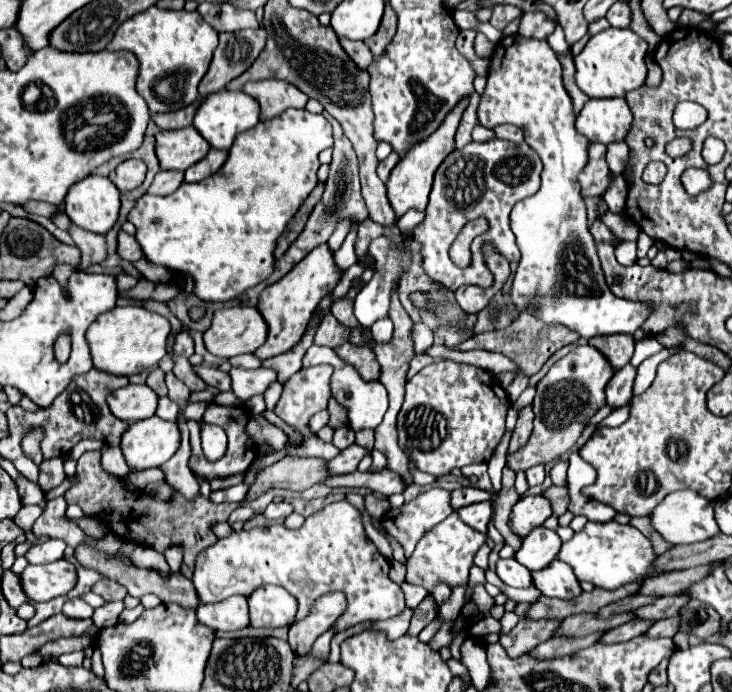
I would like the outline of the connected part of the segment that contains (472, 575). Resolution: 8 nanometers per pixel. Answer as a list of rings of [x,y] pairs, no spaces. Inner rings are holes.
[[[472,566],[469,572],[469,581],[467,586],[467,592],[465,592],[465,602],[471,601],[471,596],[473,596],[473,588],[477,584],[485,584],[484,569]]]

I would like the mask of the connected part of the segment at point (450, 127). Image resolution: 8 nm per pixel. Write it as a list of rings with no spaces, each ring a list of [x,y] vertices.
[[[461,100],[461,104],[457,104],[457,108],[453,108],[453,112],[449,112],[449,116],[445,116],[445,120],[441,122],[441,128],[437,128],[437,132],[433,132],[431,136],[421,140],[415,148],[411,148],[407,152],[407,156],[401,158],[397,162],[397,166],[391,170],[391,176],[385,184],[385,188],[387,188],[389,202],[391,202],[397,216],[403,216],[409,208],[425,210],[427,196],[429,196],[429,190],[433,184],[433,174],[437,172],[441,162],[455,150],[455,132],[457,132],[461,114],[467,104],[469,104],[469,100]]]

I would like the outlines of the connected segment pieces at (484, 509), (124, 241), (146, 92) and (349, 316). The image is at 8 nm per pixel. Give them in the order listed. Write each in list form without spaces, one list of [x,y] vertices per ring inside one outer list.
[[[479,502],[473,506],[463,506],[459,508],[459,516],[465,524],[469,524],[471,528],[479,530],[479,532],[487,532],[489,520],[491,520],[491,502]]]
[[[119,232],[119,248],[117,248],[117,252],[119,252],[121,258],[125,258],[129,262],[137,262],[137,260],[143,258],[143,250],[141,250],[139,242],[133,236],[129,236],[127,232]]]
[[[147,8],[145,12],[135,14],[125,24],[121,24],[107,48],[129,50],[137,56],[137,92],[147,100],[149,110],[155,114],[181,110],[199,98],[197,86],[211,64],[217,44],[217,32],[213,32],[213,28],[201,20],[199,12]]]
[[[343,296],[343,298],[337,300],[337,302],[333,302],[331,314],[333,314],[341,324],[345,324],[345,326],[349,326],[349,328],[353,330],[349,342],[363,344],[363,338],[361,338],[361,332],[359,332],[361,326],[357,324],[357,320],[355,320],[355,316],[353,316],[353,302],[351,302],[347,296]]]

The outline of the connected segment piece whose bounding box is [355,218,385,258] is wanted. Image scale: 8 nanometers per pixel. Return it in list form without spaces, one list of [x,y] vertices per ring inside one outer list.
[[[363,220],[361,224],[359,224],[359,236],[357,236],[357,242],[355,242],[355,254],[361,258],[361,256],[365,256],[367,254],[367,250],[369,250],[369,244],[375,240],[375,238],[379,238],[379,236],[383,236],[383,232],[385,232],[385,226],[383,224],[377,224],[377,222],[373,222],[373,220]]]

